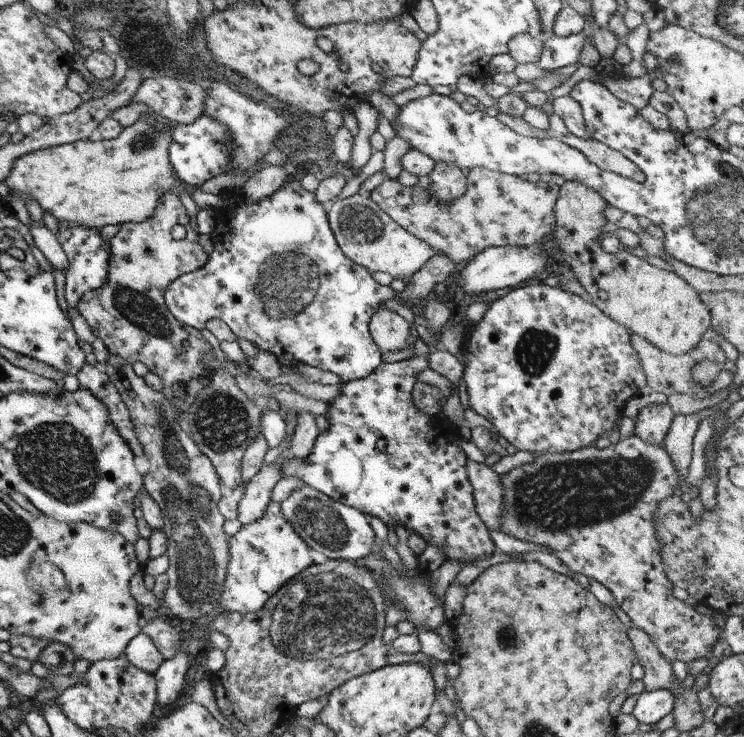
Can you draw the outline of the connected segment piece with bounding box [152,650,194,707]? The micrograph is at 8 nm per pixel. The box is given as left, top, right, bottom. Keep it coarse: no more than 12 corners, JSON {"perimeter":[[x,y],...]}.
{"perimeter":[[187,651],[152,674],[155,704],[170,706],[179,700],[185,686],[185,672],[193,658]]}

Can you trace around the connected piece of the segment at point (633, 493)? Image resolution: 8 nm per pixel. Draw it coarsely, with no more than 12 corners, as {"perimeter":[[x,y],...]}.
{"perimeter":[[632,435],[535,454],[500,531],[605,586],[667,662],[727,616],[673,598],[653,512],[679,474]]}

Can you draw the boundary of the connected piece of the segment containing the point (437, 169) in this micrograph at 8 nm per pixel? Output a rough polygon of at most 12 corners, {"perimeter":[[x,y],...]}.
{"perimeter":[[434,162],[426,190],[439,204],[463,196],[466,174]]}

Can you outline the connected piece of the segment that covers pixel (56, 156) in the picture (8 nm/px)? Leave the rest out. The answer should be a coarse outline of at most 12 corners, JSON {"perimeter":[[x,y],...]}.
{"perimeter":[[171,130],[19,156],[3,182],[58,222],[143,222],[174,191]]}

